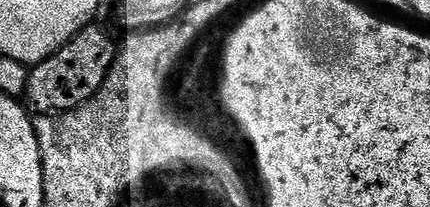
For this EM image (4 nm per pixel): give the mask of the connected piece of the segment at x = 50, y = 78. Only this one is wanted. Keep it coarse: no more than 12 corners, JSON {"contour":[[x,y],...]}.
{"contour":[[90,23],[28,74],[40,115],[85,105],[117,52]]}

